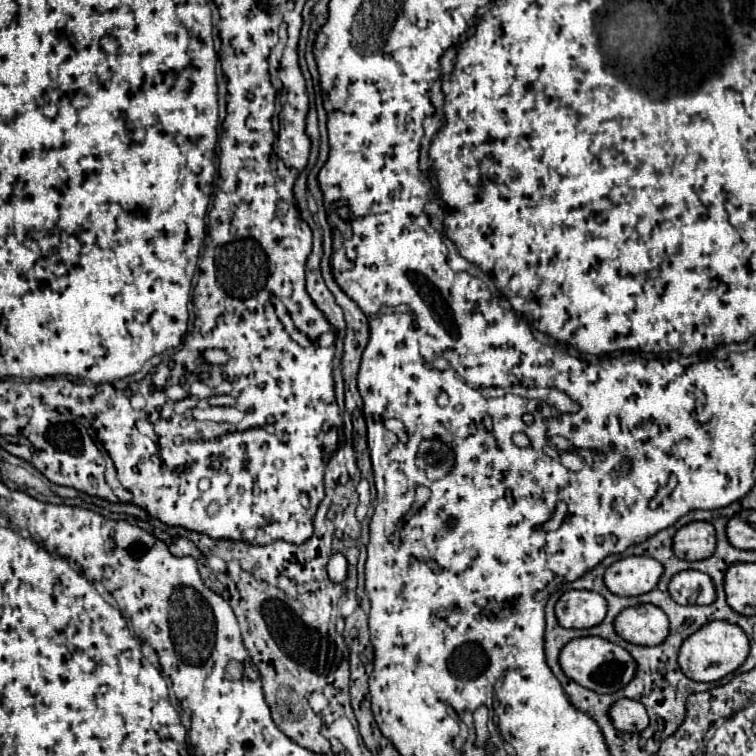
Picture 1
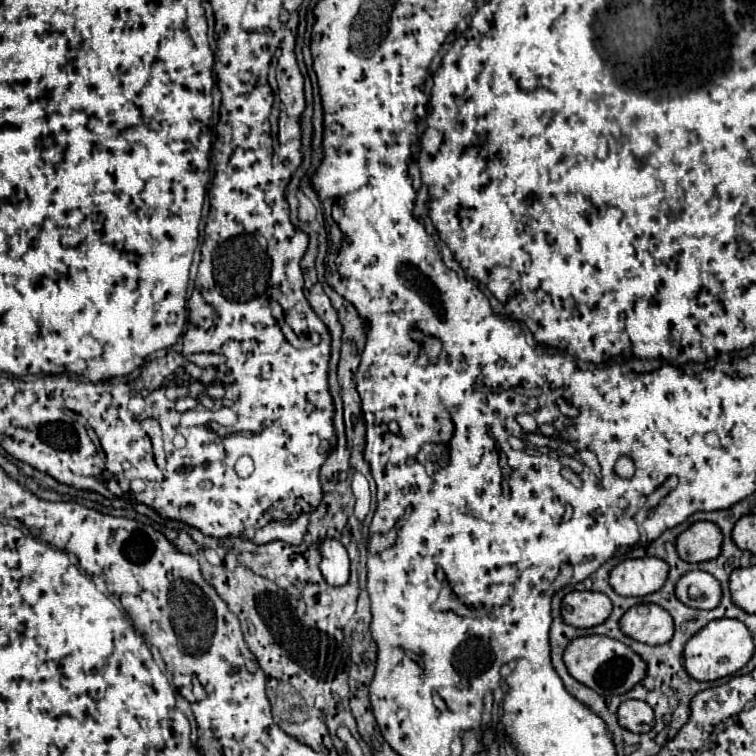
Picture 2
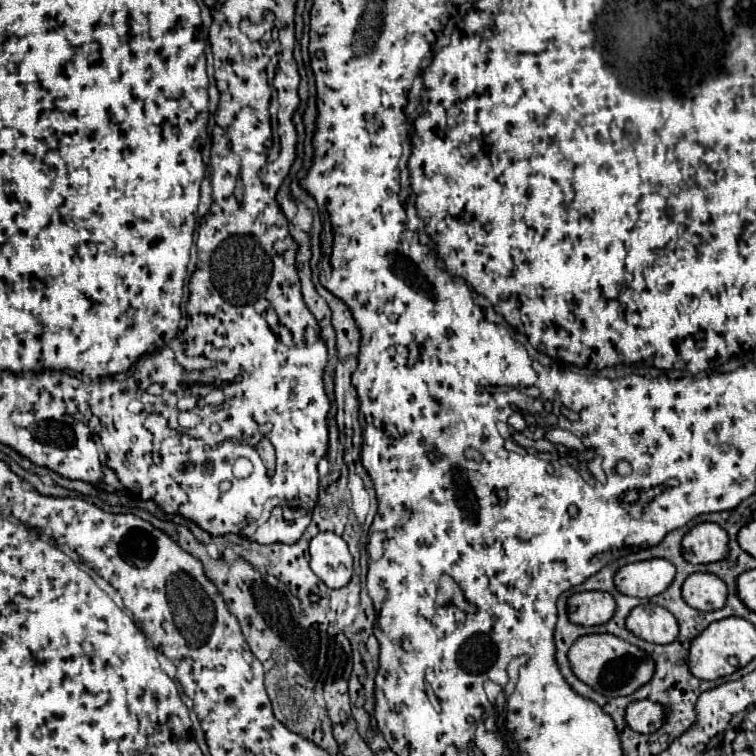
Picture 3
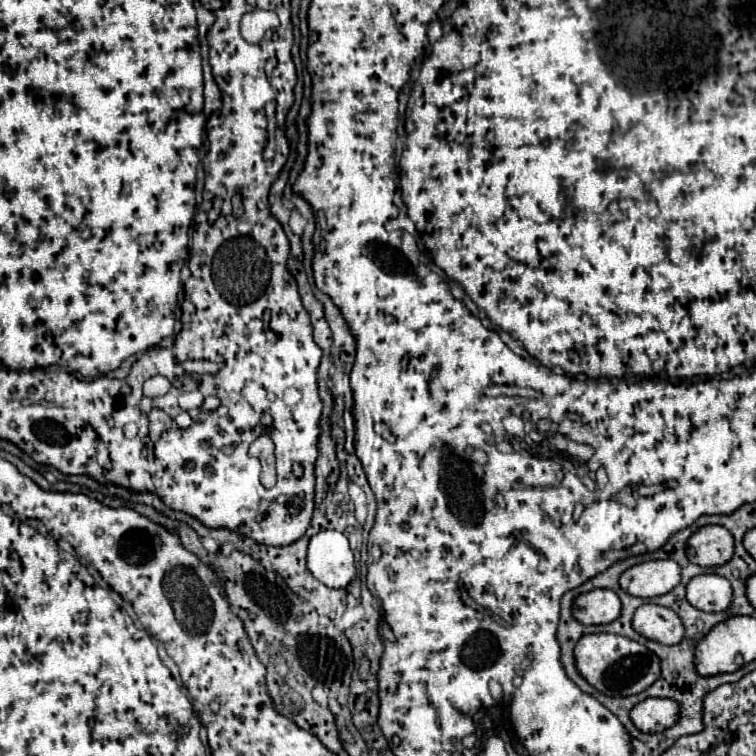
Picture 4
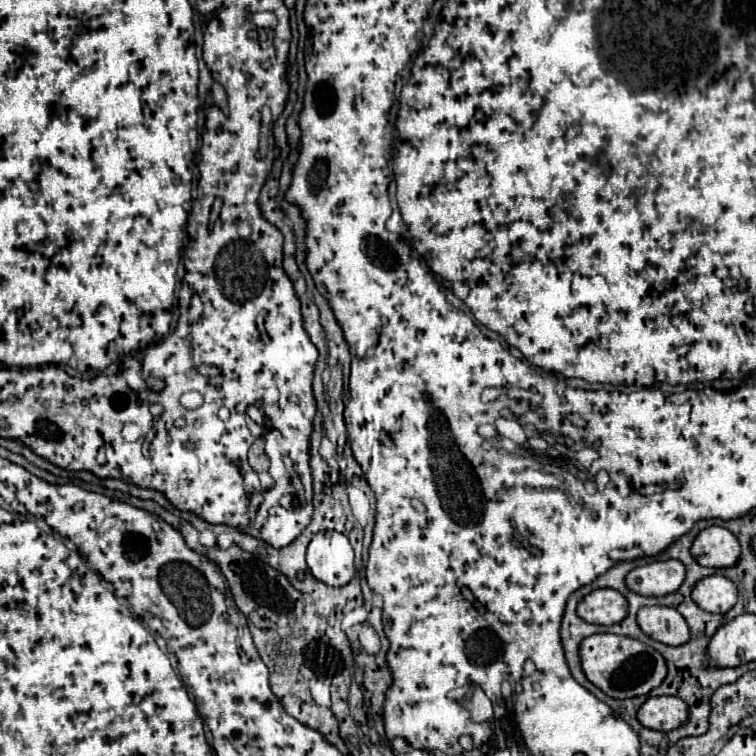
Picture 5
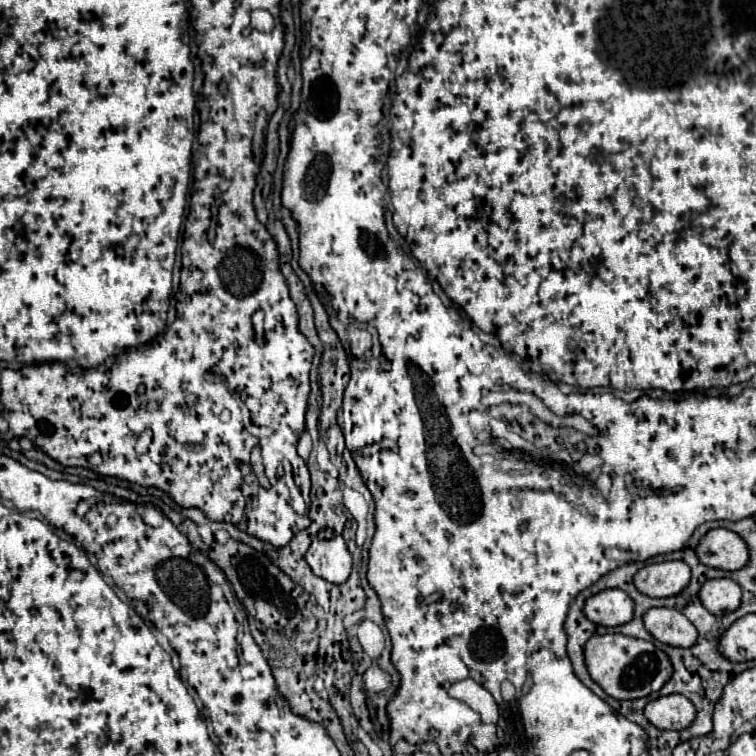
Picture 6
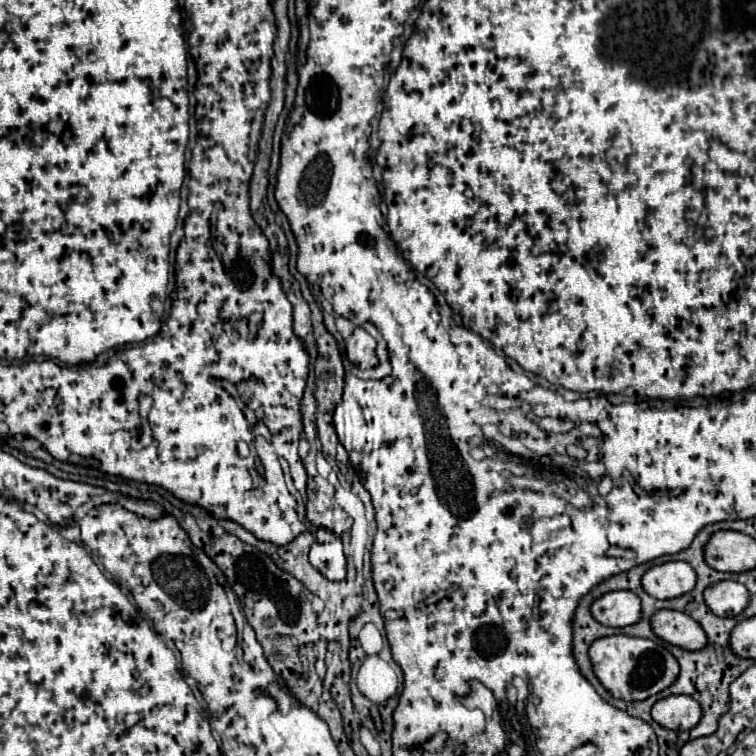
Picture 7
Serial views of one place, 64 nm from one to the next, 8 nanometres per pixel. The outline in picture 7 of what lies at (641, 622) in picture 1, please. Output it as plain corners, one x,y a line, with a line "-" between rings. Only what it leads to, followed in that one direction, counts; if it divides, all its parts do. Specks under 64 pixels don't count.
658,610
652,614
650,624
658,638
684,650
700,650
708,642
700,624
678,610

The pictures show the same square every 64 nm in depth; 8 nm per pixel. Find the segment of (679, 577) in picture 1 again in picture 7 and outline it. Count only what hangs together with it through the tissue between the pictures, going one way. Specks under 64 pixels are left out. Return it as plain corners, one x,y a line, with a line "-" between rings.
720,580
704,590
706,606
720,618
738,616
748,606
748,590
734,580

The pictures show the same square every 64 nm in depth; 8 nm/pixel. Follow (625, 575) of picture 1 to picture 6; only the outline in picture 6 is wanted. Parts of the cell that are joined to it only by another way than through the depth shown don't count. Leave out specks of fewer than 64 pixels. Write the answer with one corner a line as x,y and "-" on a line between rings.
670,560
660,564
648,564
634,574
634,586
652,598
676,596
684,584
688,584
688,564
682,560

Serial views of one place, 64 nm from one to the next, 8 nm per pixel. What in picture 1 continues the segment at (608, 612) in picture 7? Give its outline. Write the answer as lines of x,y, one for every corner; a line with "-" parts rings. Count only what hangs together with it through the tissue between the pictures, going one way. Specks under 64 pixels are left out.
568,590
556,602
556,618
562,628
592,628
606,616
606,600
598,592

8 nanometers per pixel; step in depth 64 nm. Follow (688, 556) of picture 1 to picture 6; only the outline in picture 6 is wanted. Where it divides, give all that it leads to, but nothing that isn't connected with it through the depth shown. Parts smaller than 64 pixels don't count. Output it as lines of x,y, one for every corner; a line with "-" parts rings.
726,528
708,530
698,546
696,556
704,566
720,570
736,570
748,562
748,548
736,532

